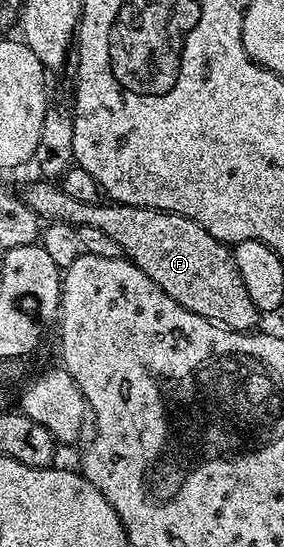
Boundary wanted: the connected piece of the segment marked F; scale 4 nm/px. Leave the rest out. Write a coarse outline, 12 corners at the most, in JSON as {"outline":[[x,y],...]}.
{"outline":[[37,181],[43,223],[100,228],[176,304],[250,332],[231,247],[196,220],[72,200]]}

